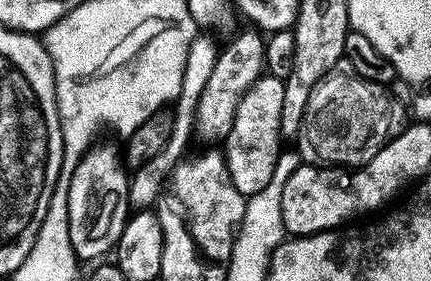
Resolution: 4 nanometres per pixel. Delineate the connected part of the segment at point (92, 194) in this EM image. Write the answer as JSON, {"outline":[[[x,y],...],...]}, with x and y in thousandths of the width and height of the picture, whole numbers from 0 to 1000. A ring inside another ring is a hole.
{"outline":[[[258,516],[204,527],[186,555],[160,651],[155,733],[160,737],[160,851],[169,865],[176,918],[225,915],[253,886],[248,829],[262,811],[276,726],[297,698],[297,605],[285,605],[288,562]]]}

